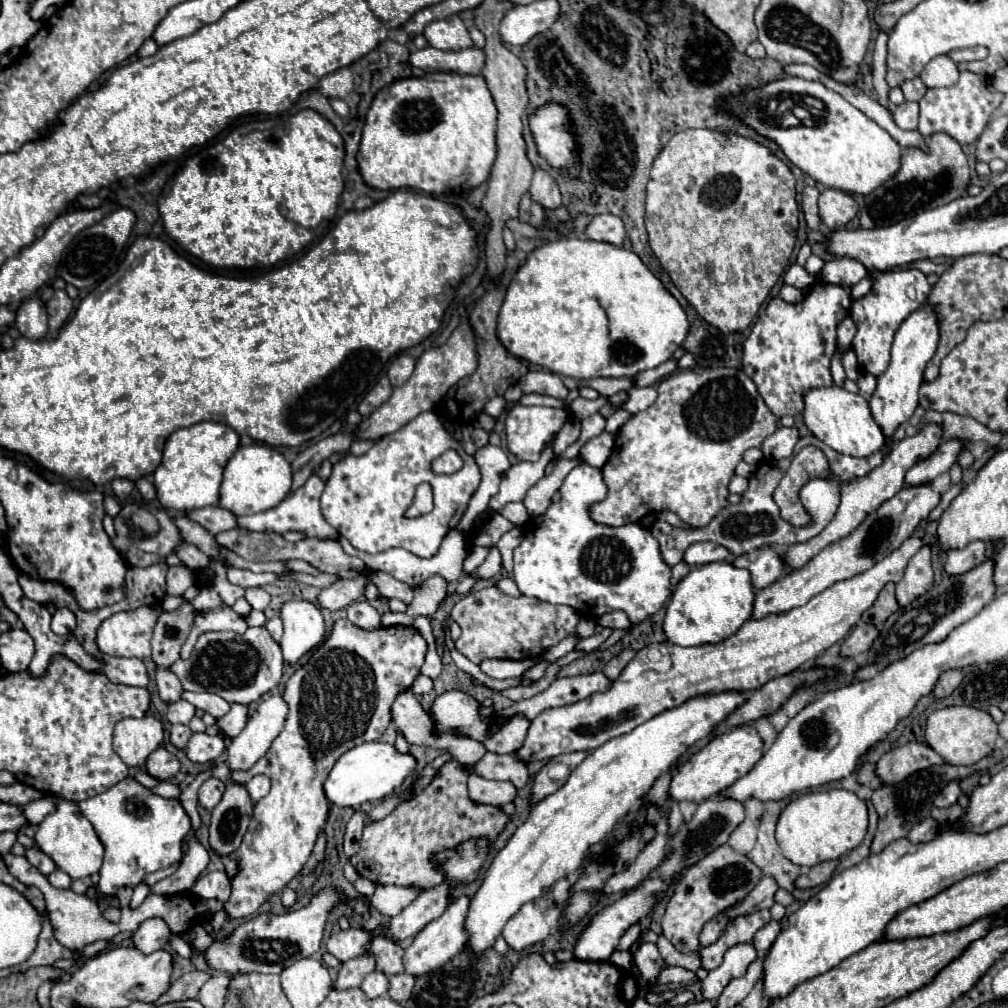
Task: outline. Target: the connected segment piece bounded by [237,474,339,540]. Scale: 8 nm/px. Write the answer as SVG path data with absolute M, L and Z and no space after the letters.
M313 474L301 488L291 492L287 496L287 500L283 500L283 504L279 504L267 512L259 512L255 516L239 516L237 526L245 528L245 530L275 532L275 534L285 534L287 530L299 530L299 532L305 532L309 538L335 538L337 540L339 534L335 532L335 528L329 526L329 522L323 518L321 508L319 508L319 498L321 498L321 492L324 489L324 481L317 474Z

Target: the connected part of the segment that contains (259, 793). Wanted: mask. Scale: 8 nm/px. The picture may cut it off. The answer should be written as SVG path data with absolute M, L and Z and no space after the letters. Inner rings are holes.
M255 776L255 778L251 778L245 786L247 786L247 790L249 790L251 800L257 802L259 798L263 798L263 796L269 792L269 788L271 788L271 780L269 780L267 776Z

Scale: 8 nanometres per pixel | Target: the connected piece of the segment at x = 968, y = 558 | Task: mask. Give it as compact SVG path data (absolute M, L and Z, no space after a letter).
M971 542L963 550L949 550L947 560L945 560L945 570L949 574L957 576L957 574L969 572L971 568L979 566L983 560L983 554L985 554L985 550L981 550L981 548L985 548L983 542Z

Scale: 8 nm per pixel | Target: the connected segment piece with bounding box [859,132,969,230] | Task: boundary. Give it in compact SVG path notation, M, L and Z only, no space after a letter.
M941 134L929 138L929 152L921 152L917 148L905 148L901 158L899 172L875 192L865 198L865 206L859 212L861 228L877 228L891 226L907 216L915 216L915 212L925 212L947 204L967 192L969 184L969 164L961 146L951 140L951 136Z

